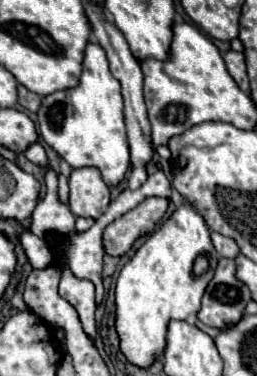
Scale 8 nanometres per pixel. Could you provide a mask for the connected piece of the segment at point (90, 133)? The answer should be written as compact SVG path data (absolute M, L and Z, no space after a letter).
M89 43L85 49L81 83L73 89L57 91L57 93L43 97L43 103L41 103L41 109L37 111L37 117L39 117L39 131L41 131L43 141L47 145L51 145L73 169L97 167L109 189L119 187L119 183L125 179L125 173L129 171L129 145L127 145L125 121L123 121L123 99L121 99L119 81L111 75L105 51L99 45Z

